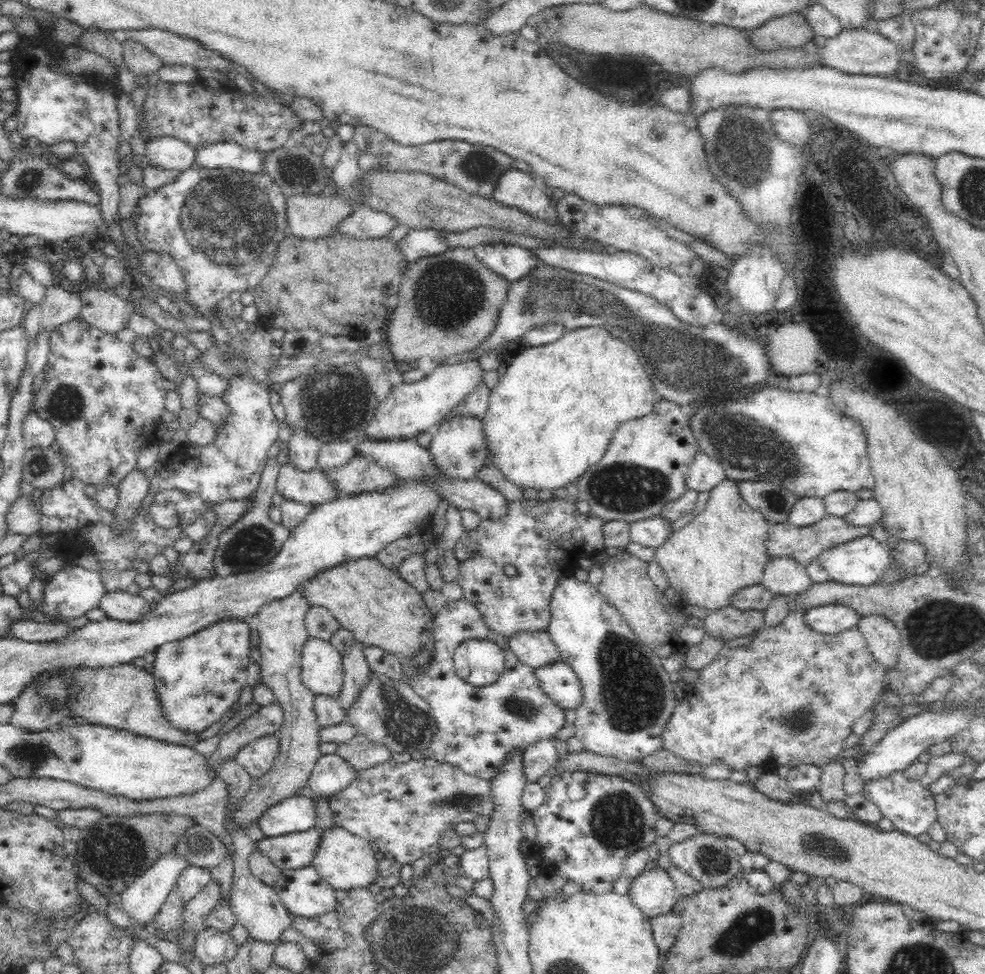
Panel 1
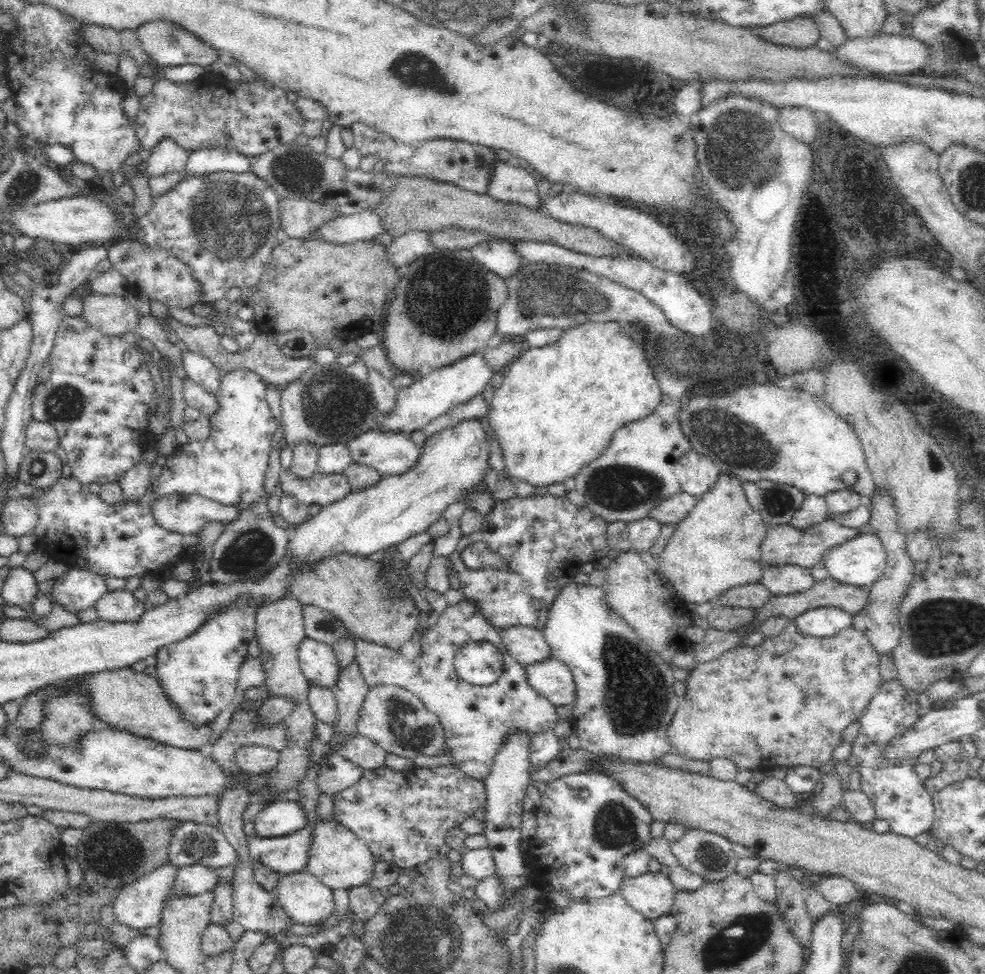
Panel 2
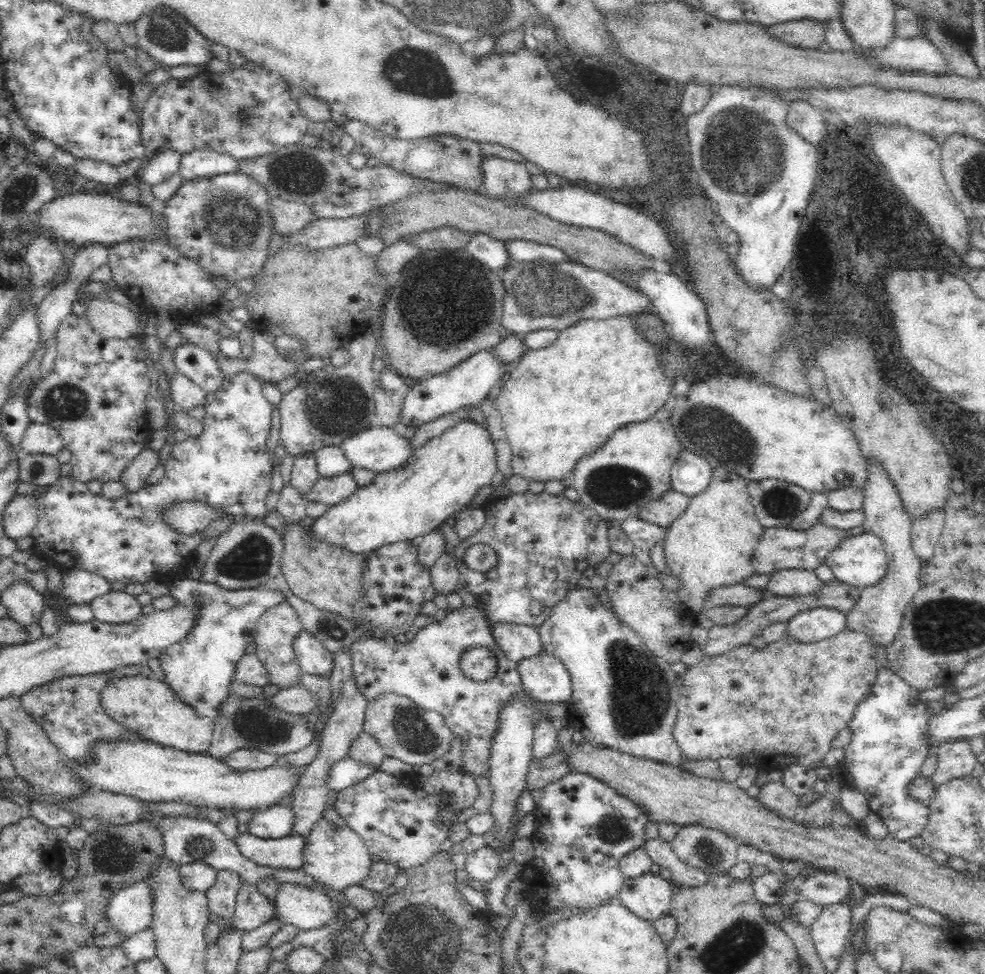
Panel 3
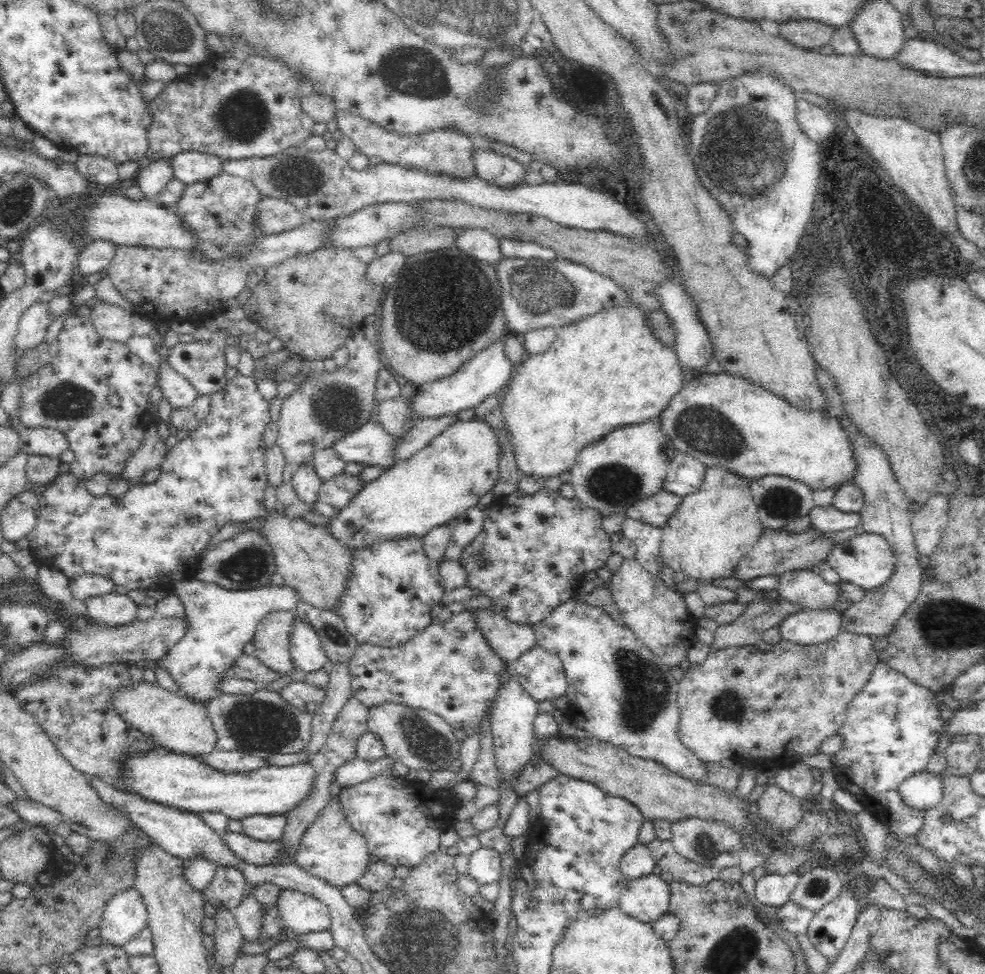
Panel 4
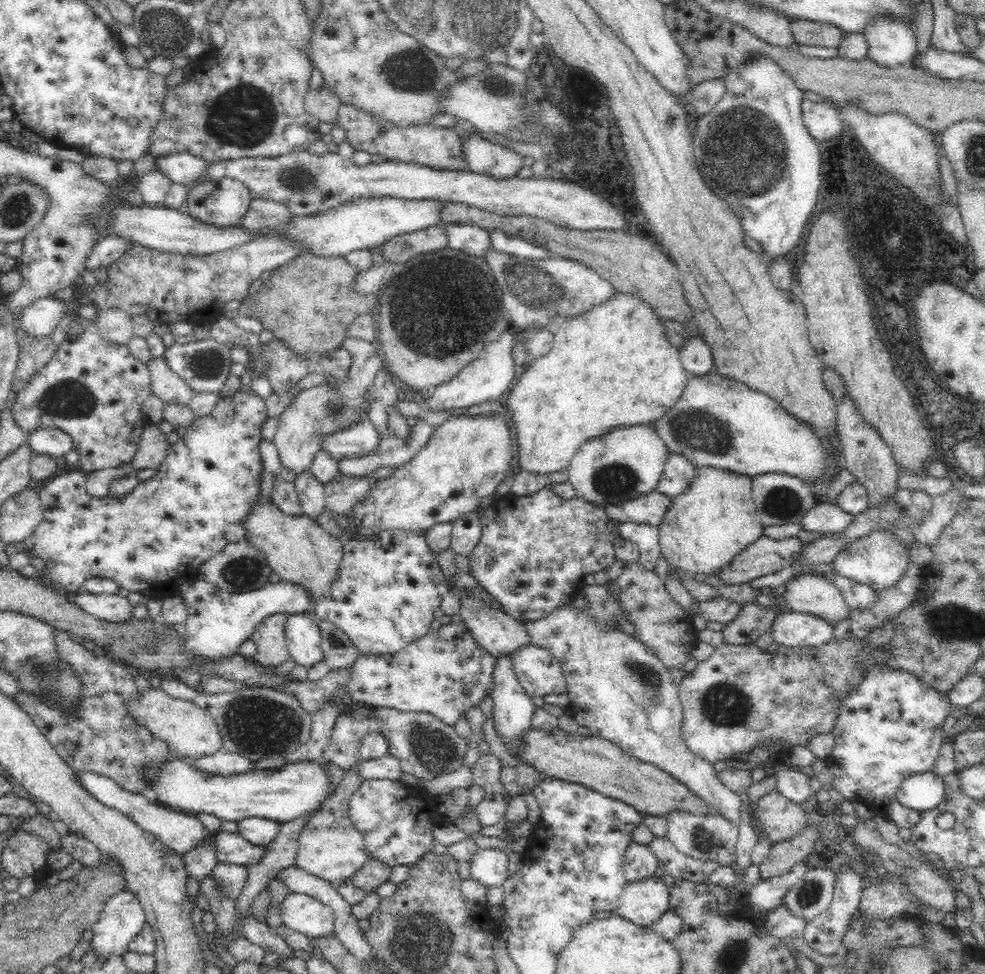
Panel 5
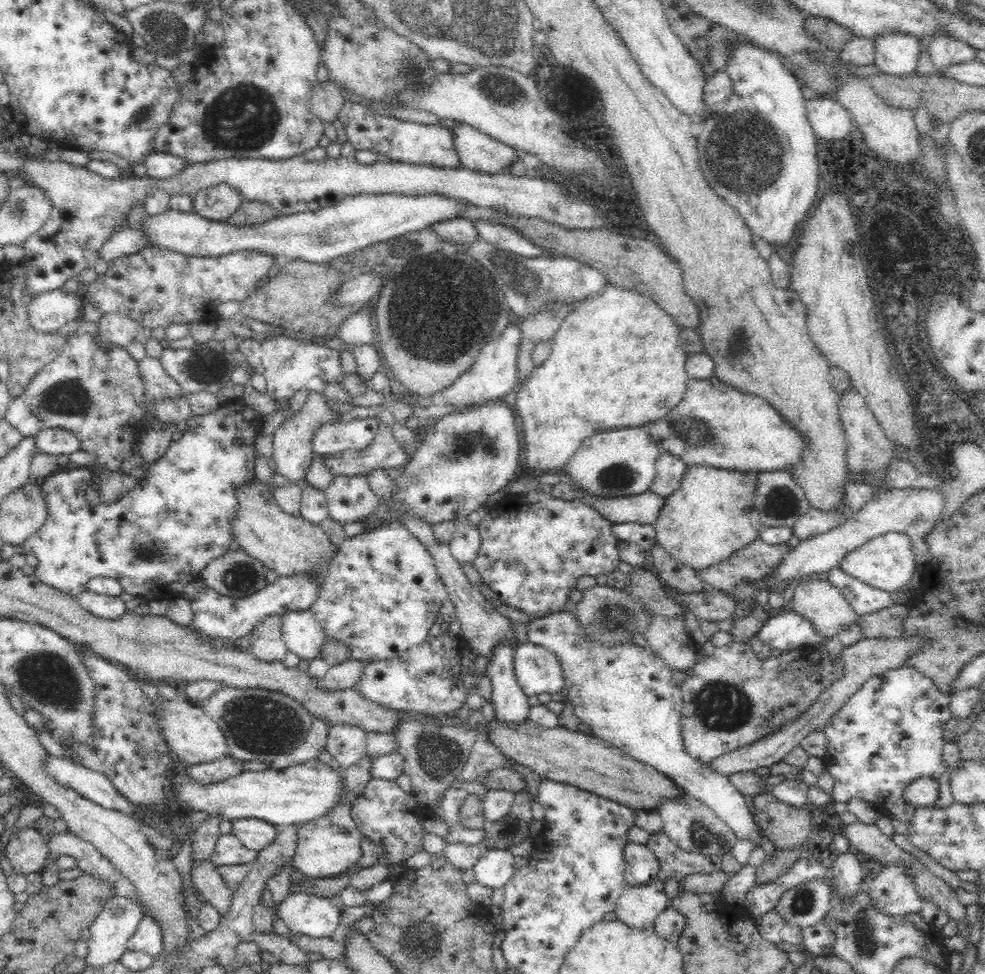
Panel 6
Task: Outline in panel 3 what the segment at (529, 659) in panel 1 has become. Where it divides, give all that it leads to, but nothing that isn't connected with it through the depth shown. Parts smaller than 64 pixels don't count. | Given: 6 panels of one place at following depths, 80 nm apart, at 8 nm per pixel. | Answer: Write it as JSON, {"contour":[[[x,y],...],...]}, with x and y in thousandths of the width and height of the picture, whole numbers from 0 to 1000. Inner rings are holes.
{"contour":[[[497,637],[496,643],[506,664],[506,670],[512,671],[523,681],[551,667],[546,647],[542,643],[497,640]]]}

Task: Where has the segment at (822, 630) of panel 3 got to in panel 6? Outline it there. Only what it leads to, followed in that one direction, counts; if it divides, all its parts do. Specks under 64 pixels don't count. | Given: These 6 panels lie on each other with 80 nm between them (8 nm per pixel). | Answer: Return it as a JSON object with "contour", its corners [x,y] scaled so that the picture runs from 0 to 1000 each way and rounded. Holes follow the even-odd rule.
{"contour":[[[804,625],[790,629],[765,652],[765,659],[780,661],[788,667],[803,668],[813,664],[837,664],[837,654],[832,654],[820,636]]]}

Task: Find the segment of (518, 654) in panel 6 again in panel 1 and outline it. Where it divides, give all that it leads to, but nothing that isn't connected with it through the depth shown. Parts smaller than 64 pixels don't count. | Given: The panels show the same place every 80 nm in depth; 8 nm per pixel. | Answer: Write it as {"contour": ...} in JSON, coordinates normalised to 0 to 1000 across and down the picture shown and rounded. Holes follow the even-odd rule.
{"contour":[[[564,678],[542,686],[546,703],[568,726],[585,727],[591,720],[591,705],[585,691],[573,679]]]}

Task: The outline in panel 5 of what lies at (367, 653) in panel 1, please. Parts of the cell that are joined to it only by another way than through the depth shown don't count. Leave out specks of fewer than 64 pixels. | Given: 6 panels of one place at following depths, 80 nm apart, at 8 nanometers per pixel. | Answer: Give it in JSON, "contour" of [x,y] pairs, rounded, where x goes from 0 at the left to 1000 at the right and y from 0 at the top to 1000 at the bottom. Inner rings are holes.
{"contour":[[[465,639],[465,641],[455,641],[455,643],[449,643],[445,649],[435,649],[430,653],[427,653],[424,657],[417,659],[408,668],[401,669],[400,671],[393,672],[364,672],[361,680],[356,684],[356,695],[352,702],[353,711],[356,717],[361,721],[365,721],[374,724],[375,726],[390,726],[398,727],[408,731],[431,731],[437,732],[439,735],[447,738],[449,741],[460,744],[469,733],[471,733],[477,725],[485,723],[493,713],[498,713],[499,708],[499,688],[504,682],[504,675],[487,665],[487,662],[481,658],[481,654],[477,649],[473,648],[471,639]]]}

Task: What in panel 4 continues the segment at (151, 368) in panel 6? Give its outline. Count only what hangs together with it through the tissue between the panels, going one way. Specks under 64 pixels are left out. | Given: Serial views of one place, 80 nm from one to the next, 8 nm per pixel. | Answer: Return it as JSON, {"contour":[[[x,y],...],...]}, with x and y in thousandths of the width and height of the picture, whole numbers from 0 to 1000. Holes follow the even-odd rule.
{"contour":[[[162,371],[158,384],[158,394],[164,401],[165,409],[173,414],[175,419],[193,419],[197,411],[202,408],[202,403],[195,397],[195,394],[178,382],[171,371]]]}

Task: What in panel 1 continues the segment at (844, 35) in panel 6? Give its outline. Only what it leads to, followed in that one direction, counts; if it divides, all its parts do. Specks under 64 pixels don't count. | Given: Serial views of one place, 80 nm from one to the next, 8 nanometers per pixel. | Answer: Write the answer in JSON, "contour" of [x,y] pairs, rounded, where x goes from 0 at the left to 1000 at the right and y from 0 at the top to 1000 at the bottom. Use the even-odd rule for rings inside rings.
{"contour":[[[814,12],[794,15],[758,32],[762,44],[772,51],[815,48],[828,36]]]}

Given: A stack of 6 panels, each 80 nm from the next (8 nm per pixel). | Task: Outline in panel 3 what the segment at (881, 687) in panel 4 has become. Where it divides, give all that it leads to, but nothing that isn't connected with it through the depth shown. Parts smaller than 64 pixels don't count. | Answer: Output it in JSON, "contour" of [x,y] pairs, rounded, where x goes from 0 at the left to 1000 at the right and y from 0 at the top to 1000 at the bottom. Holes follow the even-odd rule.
{"contour":[[[895,685],[889,690],[889,698],[881,708],[881,713],[869,723],[867,735],[859,743],[864,751],[863,762],[855,768],[857,778],[850,786],[852,801],[860,810],[869,810],[879,818],[881,829],[899,846],[903,858],[913,863],[922,863],[932,859],[941,848],[943,826],[932,824],[920,812],[920,807],[934,793],[943,768],[946,766],[941,755],[943,739],[947,733],[941,728],[939,718],[931,717],[935,709],[926,706],[917,696],[914,696],[904,685]]]}

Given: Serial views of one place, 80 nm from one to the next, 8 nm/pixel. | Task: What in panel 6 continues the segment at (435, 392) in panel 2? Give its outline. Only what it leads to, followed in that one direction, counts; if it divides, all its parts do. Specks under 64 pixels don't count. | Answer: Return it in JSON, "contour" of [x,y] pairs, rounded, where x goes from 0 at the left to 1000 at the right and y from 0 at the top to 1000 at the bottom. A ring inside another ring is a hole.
{"contour":[[[521,325],[521,329],[514,335],[510,344],[495,351],[489,357],[481,376],[471,382],[457,398],[453,398],[449,402],[449,407],[464,419],[489,416],[495,412],[504,412],[511,409],[517,410],[526,396],[525,376],[528,353],[530,353],[528,330]]]}

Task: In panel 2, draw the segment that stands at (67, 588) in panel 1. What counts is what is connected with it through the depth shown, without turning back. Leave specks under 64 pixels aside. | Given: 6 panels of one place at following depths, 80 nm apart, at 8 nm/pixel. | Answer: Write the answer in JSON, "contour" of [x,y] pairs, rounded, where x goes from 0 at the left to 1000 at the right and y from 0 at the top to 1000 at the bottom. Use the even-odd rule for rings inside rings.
{"contour":[[[71,581],[48,603],[53,619],[59,618],[74,629],[93,624],[97,616],[110,607],[108,594],[104,590],[80,581]]]}

